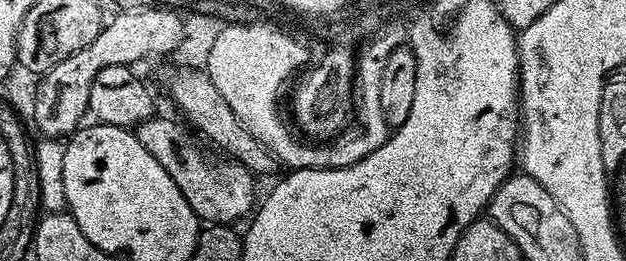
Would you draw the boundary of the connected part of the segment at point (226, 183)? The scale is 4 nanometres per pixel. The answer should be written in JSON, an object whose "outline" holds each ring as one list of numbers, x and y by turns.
{"outline":[[161,114,137,125,135,135,143,150,147,150,147,154,171,174,175,186,179,186,179,194,187,198,187,206,191,206,198,221,233,226,238,223,236,220,244,221,254,211,259,200,258,181,238,160,216,160,208,156,175,121]]}

